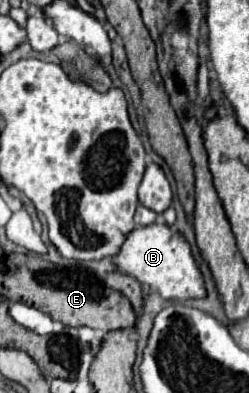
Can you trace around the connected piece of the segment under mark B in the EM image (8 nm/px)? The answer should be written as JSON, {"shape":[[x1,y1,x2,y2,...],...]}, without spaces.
{"shape":[[167,223,137,227,131,231,131,237,127,237,115,259,123,273,135,277,141,285,153,287,163,299,187,301,207,297,203,275,197,261,193,259,191,245,183,233,175,233]]}

